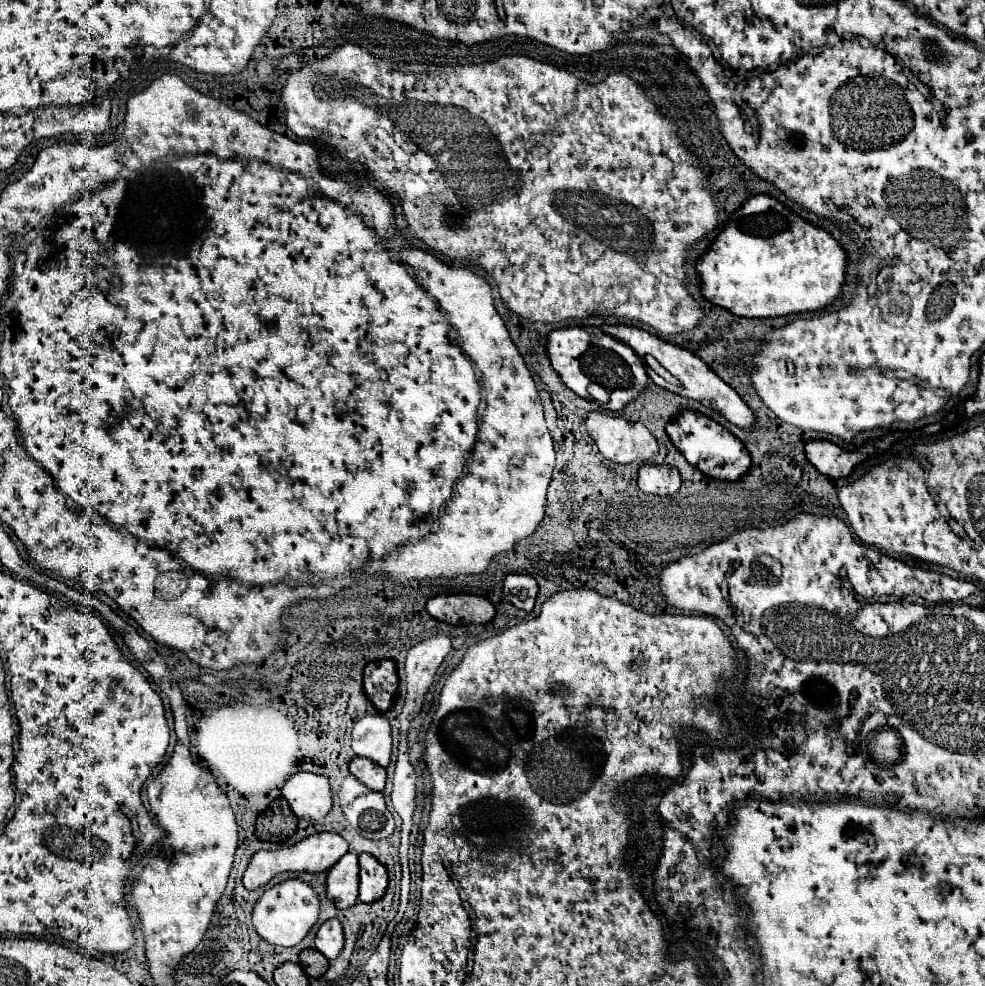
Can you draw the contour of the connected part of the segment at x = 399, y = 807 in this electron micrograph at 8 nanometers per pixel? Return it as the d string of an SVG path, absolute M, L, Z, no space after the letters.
M399 747L397 769L393 777L393 791L391 791L391 805L402 820L401 851L407 853L407 863L409 863L409 837L413 825L413 809L415 809L415 773L409 763L407 747Z

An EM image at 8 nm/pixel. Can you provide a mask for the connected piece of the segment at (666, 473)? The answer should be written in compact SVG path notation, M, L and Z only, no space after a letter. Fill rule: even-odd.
M643 465L639 469L639 489L651 495L673 495L681 487L681 477L675 467Z

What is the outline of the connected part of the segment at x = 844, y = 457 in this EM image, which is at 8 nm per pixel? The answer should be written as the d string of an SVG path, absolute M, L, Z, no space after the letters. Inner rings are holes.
M809 441L805 445L805 453L807 459L831 479L847 477L861 461L865 461L865 455L859 451L847 451L829 441Z

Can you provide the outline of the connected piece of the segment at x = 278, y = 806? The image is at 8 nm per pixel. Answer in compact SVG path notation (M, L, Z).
M279 797L257 817L255 835L261 841L281 843L289 839L295 833L295 829L297 829L297 817L293 815L287 801Z

